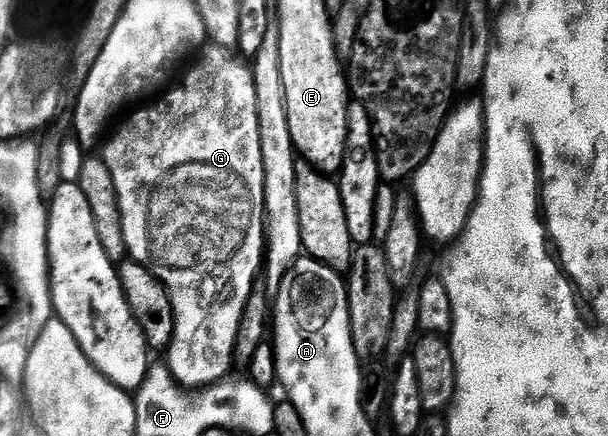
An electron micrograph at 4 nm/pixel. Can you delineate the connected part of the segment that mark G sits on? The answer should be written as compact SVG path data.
M206 45L201 48L200 54L202 56L198 59L198 64L187 73L182 79L182 84L179 87L174 87L171 89L167 95L159 94L158 100L155 103L150 103L147 107L139 106L137 109L139 111L131 110L126 120L119 125L114 131L114 136L107 141L102 147L102 152L100 152L100 158L104 165L108 167L108 173L112 175L112 185L116 191L116 197L118 198L118 205L120 207L120 217L122 218L122 228L124 229L124 241L126 242L126 249L129 258L135 263L143 263L144 266L150 268L154 272L154 276L161 281L164 286L166 286L166 292L168 297L172 301L172 309L174 310L174 336L170 342L168 348L168 356L170 355L170 360L168 360L168 366L170 369L170 374L174 376L175 382L186 389L205 389L207 387L212 387L223 382L222 379L230 371L230 366L235 366L236 360L234 358L234 350L236 349L236 341L238 340L238 334L240 333L240 323L244 317L244 309L248 305L250 300L250 295L256 290L257 281L260 279L260 272L264 267L264 252L266 250L266 206L264 205L264 161L262 160L262 154L260 153L260 121L258 120L258 114L256 113L256 85L254 84L254 73L249 66L246 67L241 63L243 60L239 58L237 54L231 53L225 47L219 47L217 45Z

